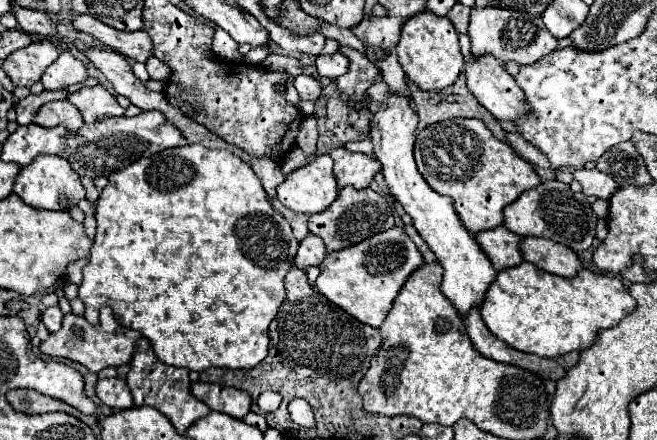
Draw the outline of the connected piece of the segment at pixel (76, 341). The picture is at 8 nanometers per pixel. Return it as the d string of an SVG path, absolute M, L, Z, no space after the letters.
M109 307L101 309L101 325L93 327L89 325L89 321L83 315L75 315L69 313L63 319L63 327L57 333L51 333L47 341L41 343L41 353L53 355L53 357L65 357L71 361L77 361L81 365L85 365L91 373L99 373L107 367L121 367L127 365L137 349L137 341L141 339L141 333L123 327L119 321L115 321L113 313Z

